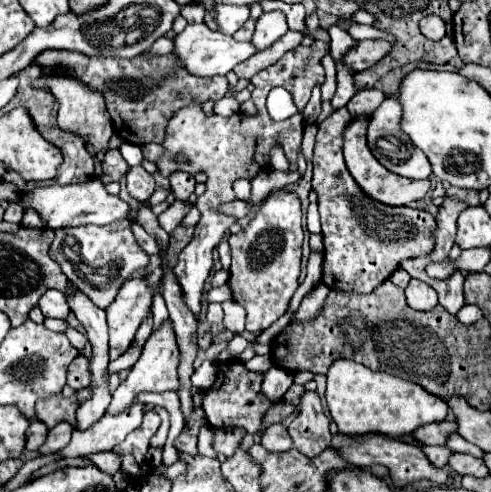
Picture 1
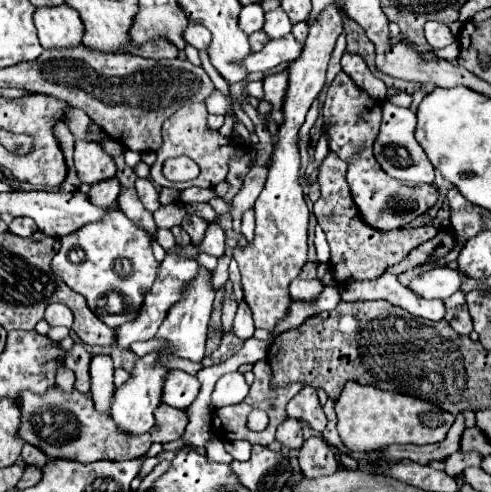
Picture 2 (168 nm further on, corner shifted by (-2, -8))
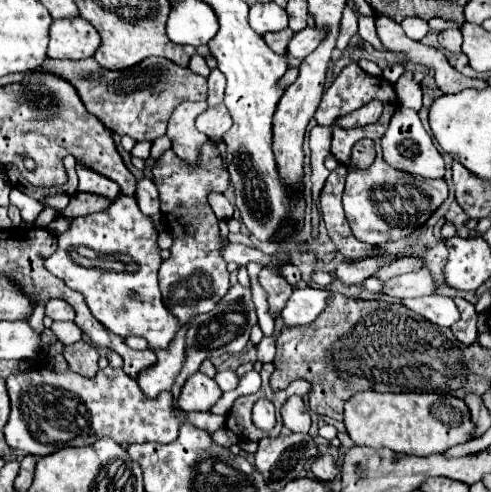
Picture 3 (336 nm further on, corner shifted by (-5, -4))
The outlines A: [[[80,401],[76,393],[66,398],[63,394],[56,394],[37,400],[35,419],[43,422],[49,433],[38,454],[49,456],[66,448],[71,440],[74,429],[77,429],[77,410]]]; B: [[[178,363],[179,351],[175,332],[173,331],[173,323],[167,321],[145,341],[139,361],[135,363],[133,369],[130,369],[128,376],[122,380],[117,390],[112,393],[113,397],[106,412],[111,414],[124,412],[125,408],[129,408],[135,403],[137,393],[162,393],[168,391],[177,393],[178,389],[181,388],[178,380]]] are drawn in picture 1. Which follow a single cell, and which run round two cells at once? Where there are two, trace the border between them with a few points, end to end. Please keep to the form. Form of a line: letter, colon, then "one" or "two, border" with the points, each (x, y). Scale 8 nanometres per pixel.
A: two, border (49, 429), (61, 421), (66, 421), (73, 429)
B: one

